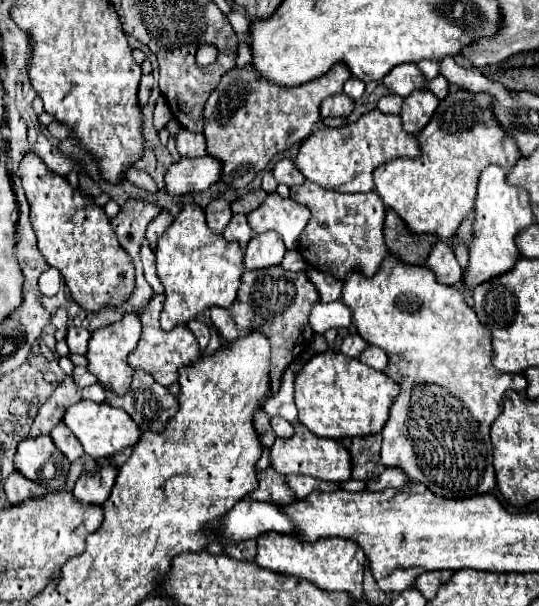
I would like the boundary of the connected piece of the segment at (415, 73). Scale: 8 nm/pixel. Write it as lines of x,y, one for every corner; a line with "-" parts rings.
399,64
399,68
393,68
383,80
381,84
397,96
409,96
413,90
419,90
425,86
425,78
419,72
419,68
415,64

